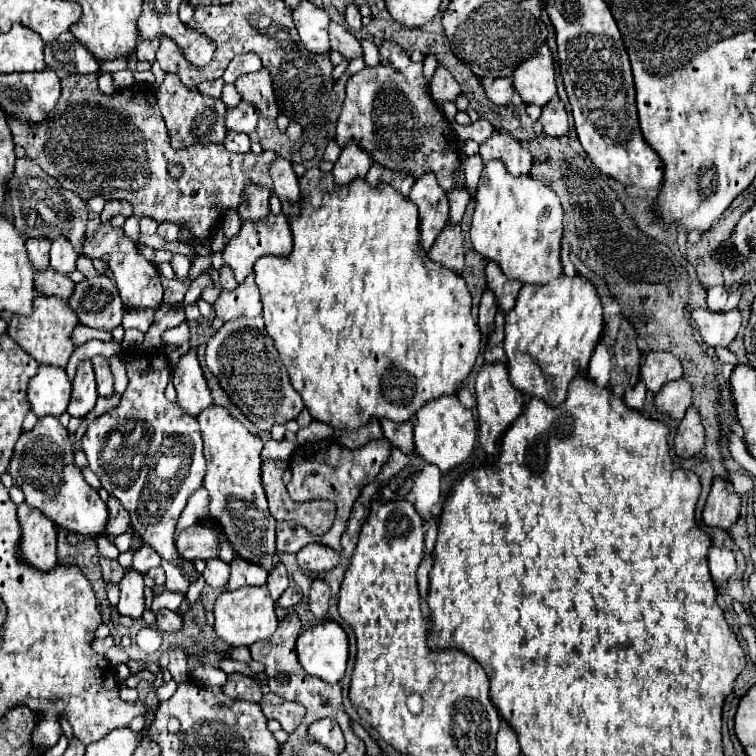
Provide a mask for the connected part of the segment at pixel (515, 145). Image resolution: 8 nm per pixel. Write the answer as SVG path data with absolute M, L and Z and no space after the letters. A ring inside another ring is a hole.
M494 131L480 145L480 155L484 163L492 159L502 159L506 163L506 169L516 177L530 173L530 165L532 165L530 151L508 131Z

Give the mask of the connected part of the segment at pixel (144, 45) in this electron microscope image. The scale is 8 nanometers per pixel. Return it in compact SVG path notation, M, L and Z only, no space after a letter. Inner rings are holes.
M152 39L152 41L140 41L138 43L138 49L136 49L136 55L138 55L138 61L154 61L154 55L156 55L156 49L158 49L158 43L160 39Z

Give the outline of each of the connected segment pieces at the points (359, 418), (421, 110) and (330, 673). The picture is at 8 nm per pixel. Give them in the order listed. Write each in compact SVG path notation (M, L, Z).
M308 169L300 177L300 213L292 215L290 229L294 237L294 247L290 255L264 255L254 263L254 273L256 273L256 283L260 287L262 303L264 303L264 321L266 329L274 339L274 345L288 369L288 375L292 379L294 389L302 395L304 405L312 413L314 419L330 423L336 429L356 429L364 423L368 423L372 417L376 419L390 419L390 421L406 421L412 419L414 413L430 399L440 397L442 393L456 393L456 385L466 379L470 369L476 363L478 351L480 351L480 329L470 313L472 307L472 297L466 287L466 281L460 273L454 273L452 269L430 261L426 251L420 245L420 221L418 221L418 209L416 205L396 193L392 185L380 183L380 187L370 187L364 177L354 179L350 185L344 185L342 189L332 183L332 177L328 173L322 173L320 169Z
M382 41L378 47L380 61L376 67L364 67L354 73L346 83L346 99L342 113L336 123L336 141L344 147L350 139L356 139L364 149L370 151L374 163L380 163L394 171L412 171L414 177L420 177L428 171L436 173L438 185L448 191L454 187L454 169L458 167L458 145L448 145L448 121L442 111L430 99L426 91L426 79L422 73L422 63L416 63L408 53L394 41Z
M322 619L298 637L296 653L306 673L338 683L348 663L348 637L336 621Z

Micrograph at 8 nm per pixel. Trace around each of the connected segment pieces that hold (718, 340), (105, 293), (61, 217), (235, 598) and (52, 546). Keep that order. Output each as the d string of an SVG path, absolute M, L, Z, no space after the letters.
M708 309L692 311L692 319L700 329L702 341L710 347L728 347L742 325L742 313L738 309L726 313L714 313Z
M106 275L80 281L68 303L78 315L80 323L94 329L112 331L116 325L120 325L124 315L116 285Z
M30 157L16 159L14 173L6 181L6 191L8 191L6 195L10 199L12 211L14 211L16 229L22 237L44 237L46 235L50 239L56 239L62 235L62 237L68 237L68 241L72 241L78 253L82 253L80 243L86 233L88 211L84 209L86 203L76 193L62 189L58 181L54 177L48 177L48 173L44 173L40 165L32 161Z
M266 585L240 587L236 591L220 593L220 597L216 599L216 605L214 605L214 617L216 617L214 631L218 633L218 637L222 641L230 643L232 647L242 647L242 645L250 647L256 641L266 641L268 637L272 637L272 633L278 627L276 605L274 605L274 599L270 597Z
M28 503L18 505L18 521L22 525L20 555L36 569L48 571L56 565L56 525Z

